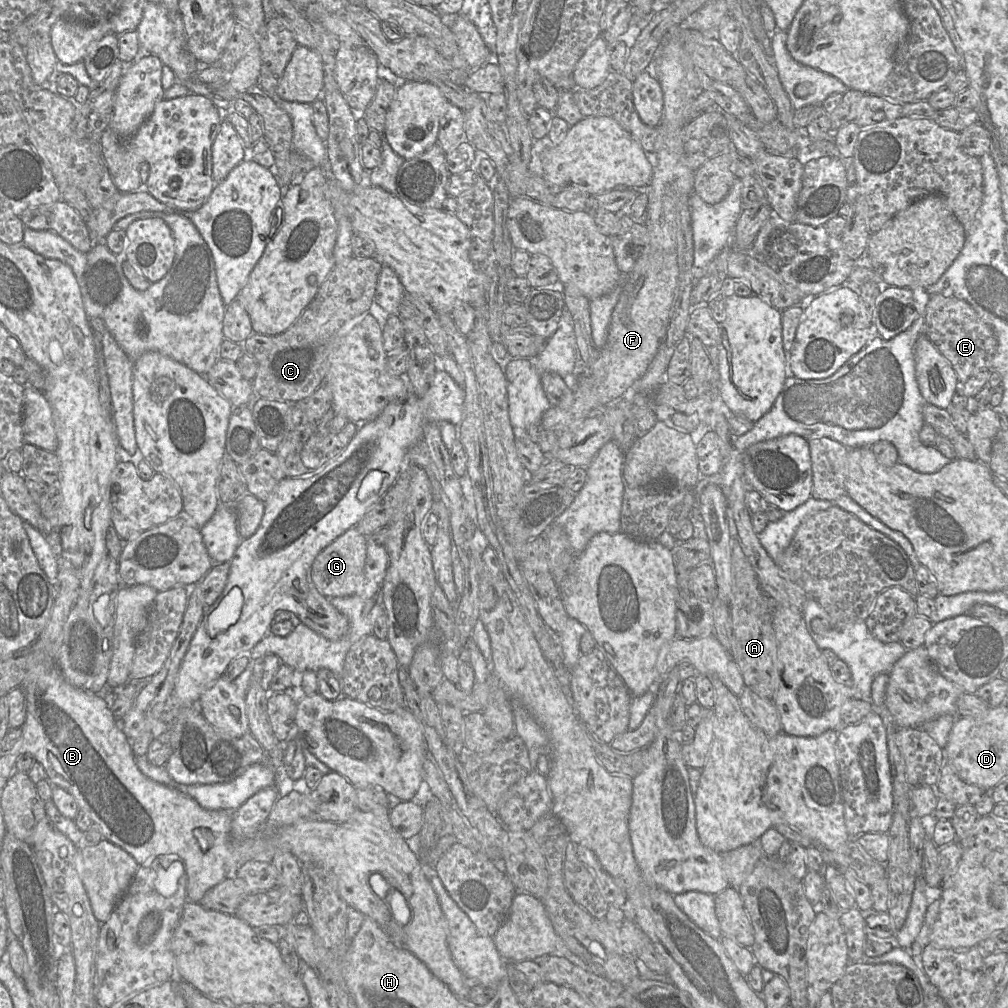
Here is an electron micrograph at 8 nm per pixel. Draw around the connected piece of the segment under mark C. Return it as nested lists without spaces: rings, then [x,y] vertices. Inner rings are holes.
[[[355,256],[347,263],[335,264],[314,299],[286,331],[278,335],[252,333],[242,343],[242,346],[244,351],[257,362],[257,374],[252,380],[255,394],[268,400],[286,401],[287,403],[305,401],[313,394],[324,383],[331,343],[336,338],[336,332],[347,321],[369,310],[375,300],[377,282],[383,266],[383,263],[376,257],[360,259]]]

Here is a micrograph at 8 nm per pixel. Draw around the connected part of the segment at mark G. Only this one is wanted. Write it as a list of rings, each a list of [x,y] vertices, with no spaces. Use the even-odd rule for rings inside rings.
[[[353,527],[326,546],[314,559],[311,580],[325,597],[345,597],[356,593],[363,582],[363,571],[367,552],[366,536]]]

